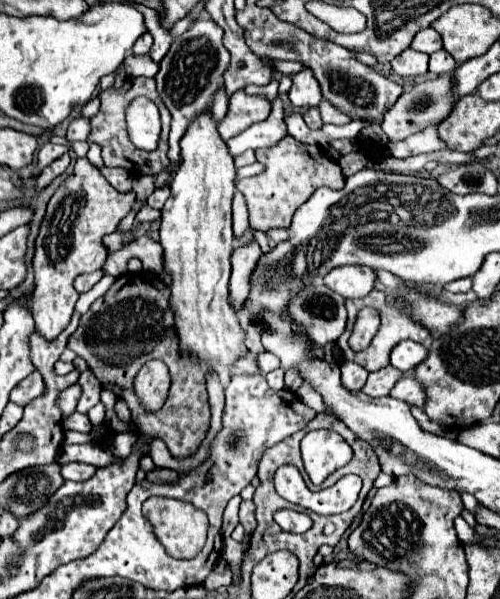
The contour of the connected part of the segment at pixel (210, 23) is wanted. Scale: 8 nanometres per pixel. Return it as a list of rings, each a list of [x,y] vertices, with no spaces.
[[[198,20],[194,22],[182,36],[178,36],[168,54],[160,62],[160,72],[156,74],[158,94],[166,108],[172,114],[172,126],[170,126],[170,162],[180,160],[180,138],[184,136],[186,128],[192,124],[192,120],[198,116],[198,112],[204,112],[214,94],[222,88],[222,76],[226,72],[226,64],[230,64],[230,54],[226,52],[222,44],[222,28],[214,24],[214,20]]]

